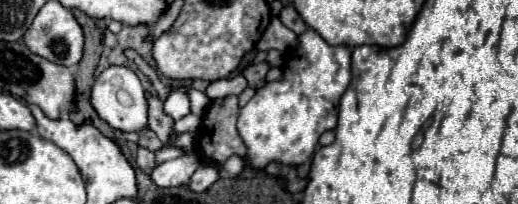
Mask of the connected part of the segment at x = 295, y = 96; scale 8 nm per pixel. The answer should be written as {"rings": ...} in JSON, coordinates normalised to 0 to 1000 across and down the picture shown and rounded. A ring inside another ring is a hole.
{"rings":[[[593,137],[577,176],[577,225],[554,265],[546,392],[519,402],[465,529],[458,637],[477,716],[477,784],[488,824],[512,824],[519,794],[535,784],[542,804],[585,804],[608,735],[616,667],[651,618],[654,490],[678,402],[678,235],[631,216],[608,147]]]}

